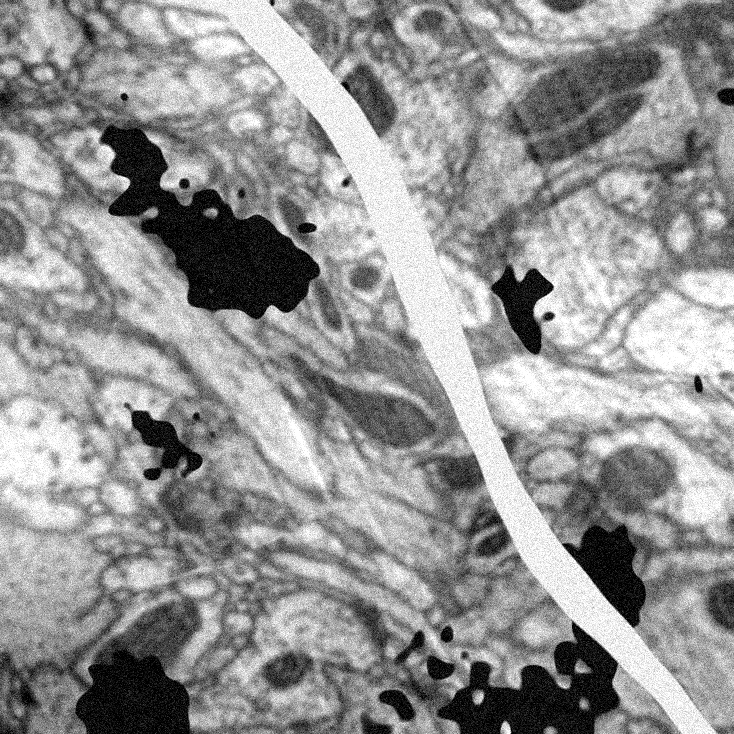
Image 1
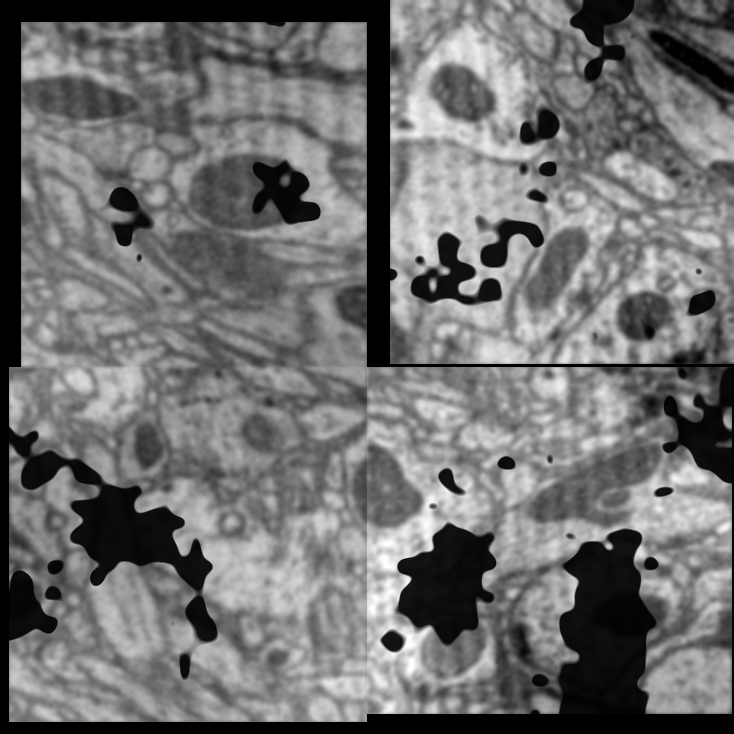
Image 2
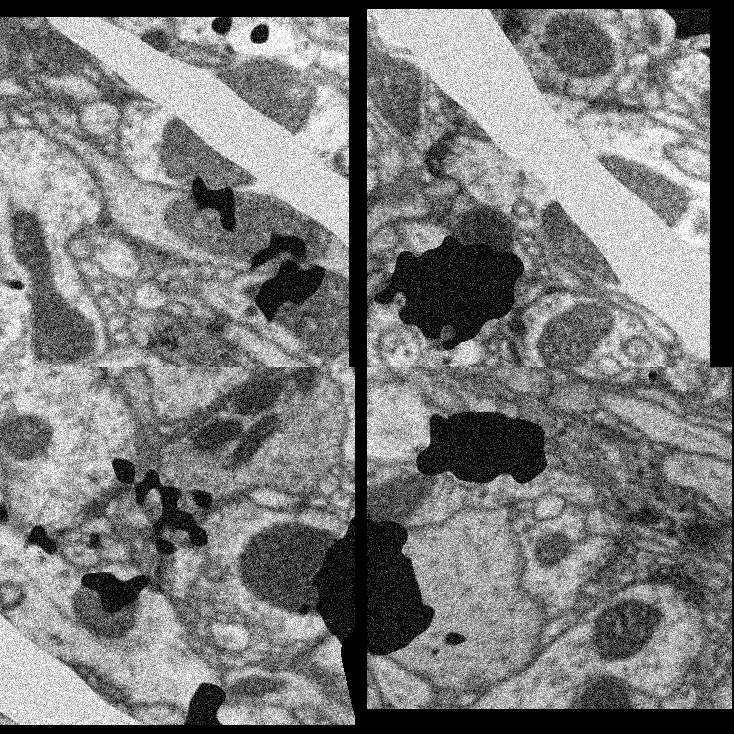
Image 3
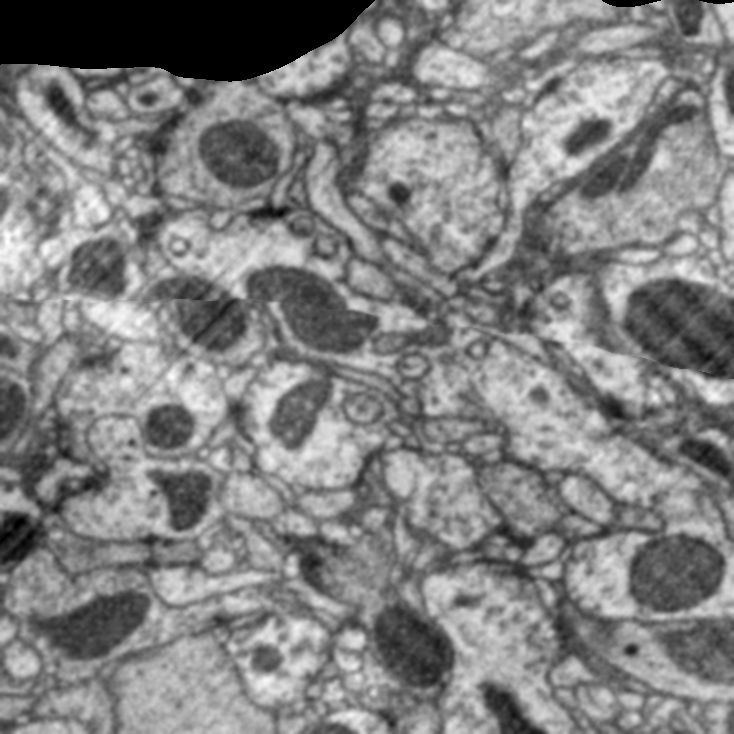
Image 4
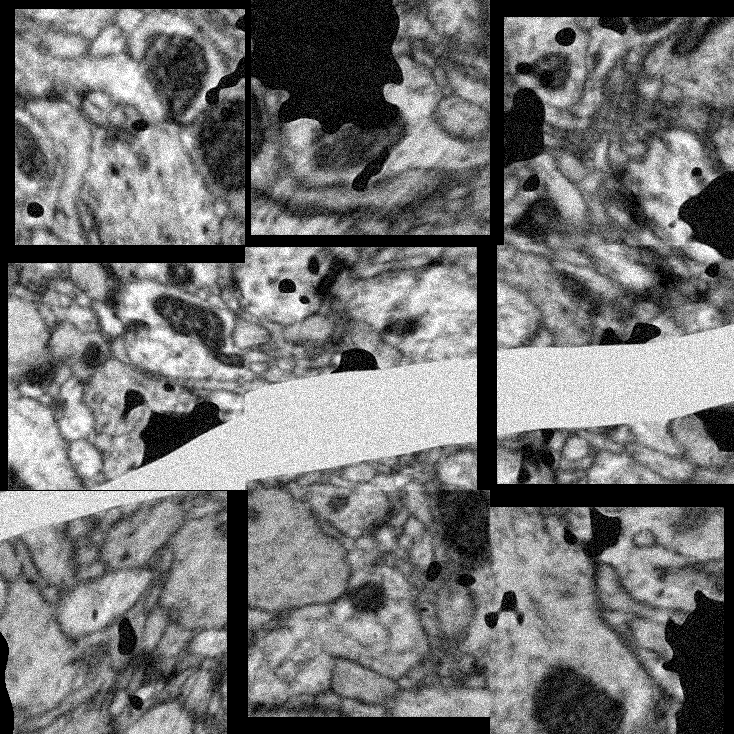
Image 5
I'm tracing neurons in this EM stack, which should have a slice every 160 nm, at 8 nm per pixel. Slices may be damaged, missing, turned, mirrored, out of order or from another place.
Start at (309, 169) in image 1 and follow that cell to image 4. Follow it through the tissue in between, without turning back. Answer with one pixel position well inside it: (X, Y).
(371, 281)

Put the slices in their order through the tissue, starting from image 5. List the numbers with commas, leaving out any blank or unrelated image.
5, 4, 3, 2, 1

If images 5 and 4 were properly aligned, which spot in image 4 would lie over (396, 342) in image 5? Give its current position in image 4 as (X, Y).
(420, 533)

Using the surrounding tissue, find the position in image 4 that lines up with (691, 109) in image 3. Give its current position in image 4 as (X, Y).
(353, 206)

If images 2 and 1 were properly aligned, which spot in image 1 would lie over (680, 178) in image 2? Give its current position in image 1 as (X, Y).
(318, 525)

